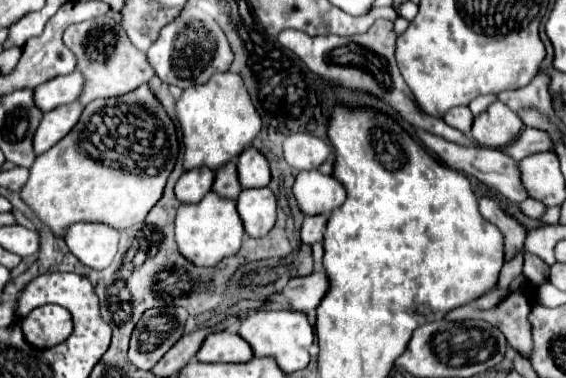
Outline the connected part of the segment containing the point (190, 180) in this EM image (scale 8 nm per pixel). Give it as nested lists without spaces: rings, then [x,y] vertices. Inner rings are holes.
[[[207,167],[185,171],[175,185],[175,197],[181,203],[199,203],[211,191],[213,179],[215,173],[209,171]]]

